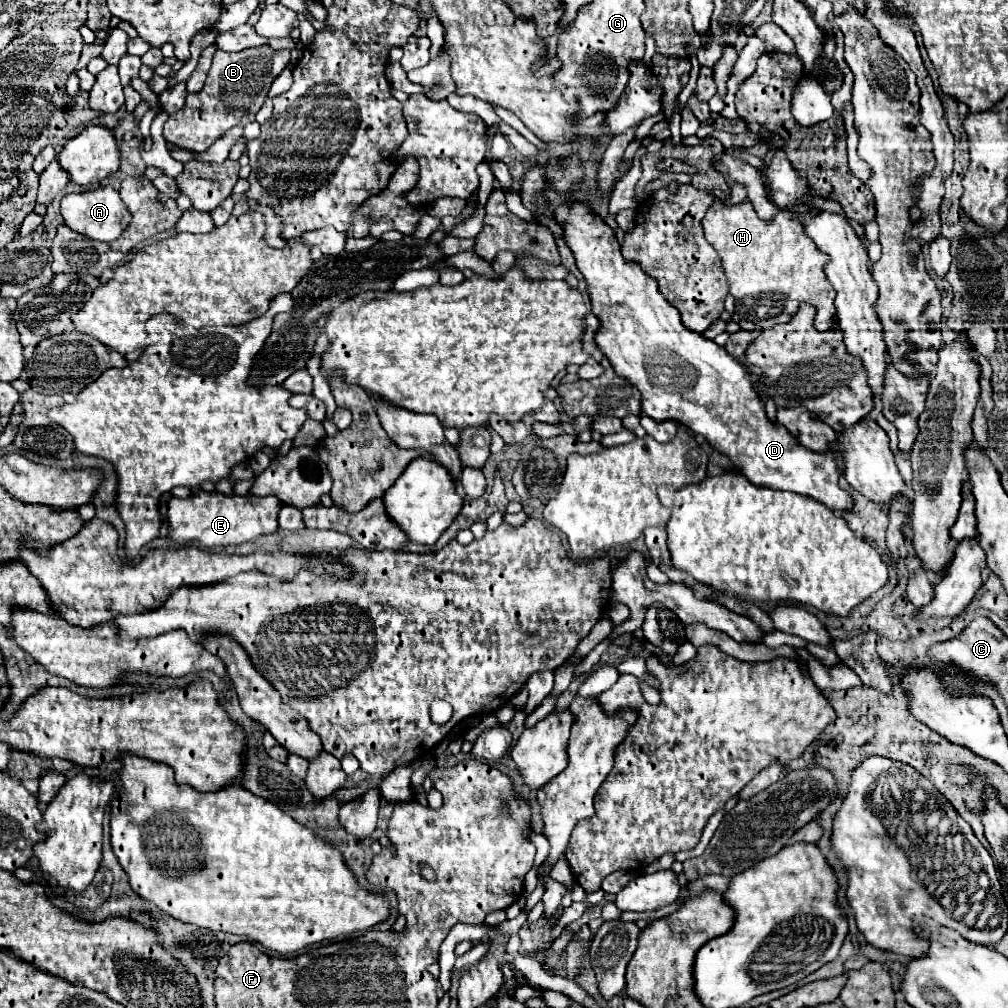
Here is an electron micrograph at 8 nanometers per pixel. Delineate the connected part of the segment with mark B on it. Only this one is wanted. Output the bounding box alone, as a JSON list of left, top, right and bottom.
[163,46,289,152]

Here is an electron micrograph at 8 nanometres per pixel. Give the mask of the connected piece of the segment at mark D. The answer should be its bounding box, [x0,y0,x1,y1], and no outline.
[555,202,851,510]

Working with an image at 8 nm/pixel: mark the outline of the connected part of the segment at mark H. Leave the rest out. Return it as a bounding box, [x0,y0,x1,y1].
[703,199,835,330]

